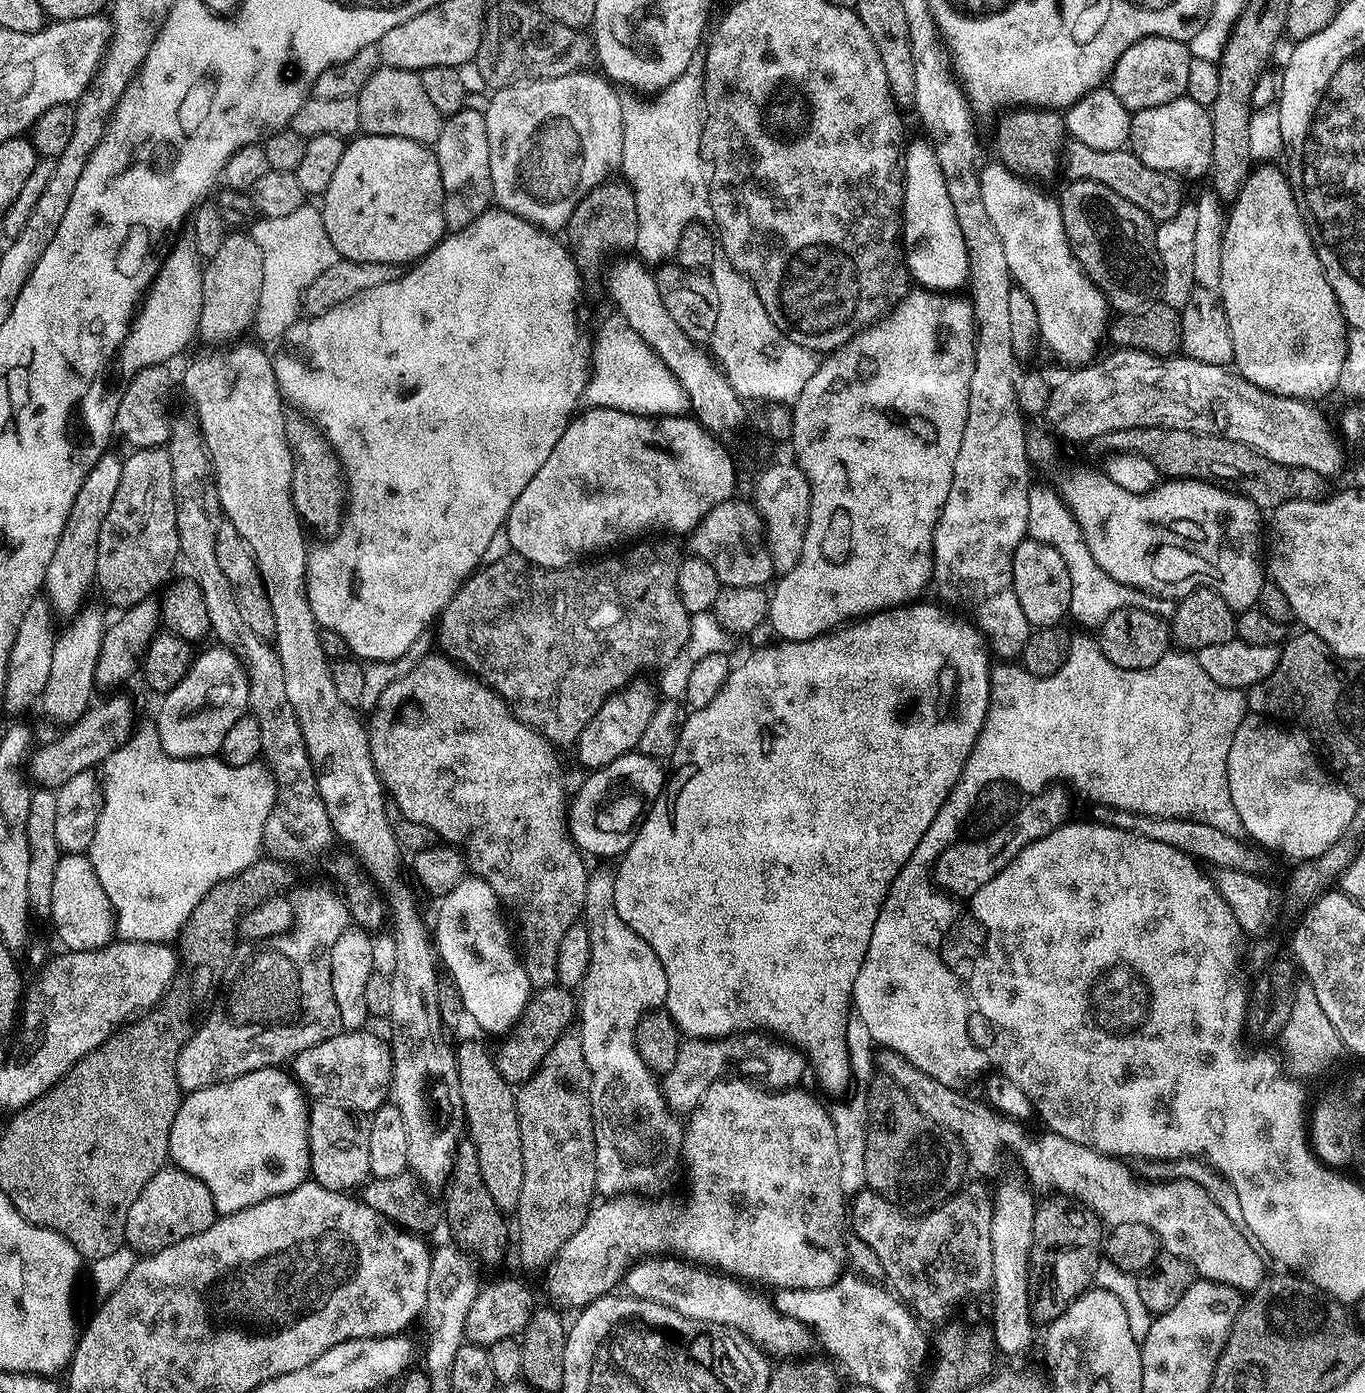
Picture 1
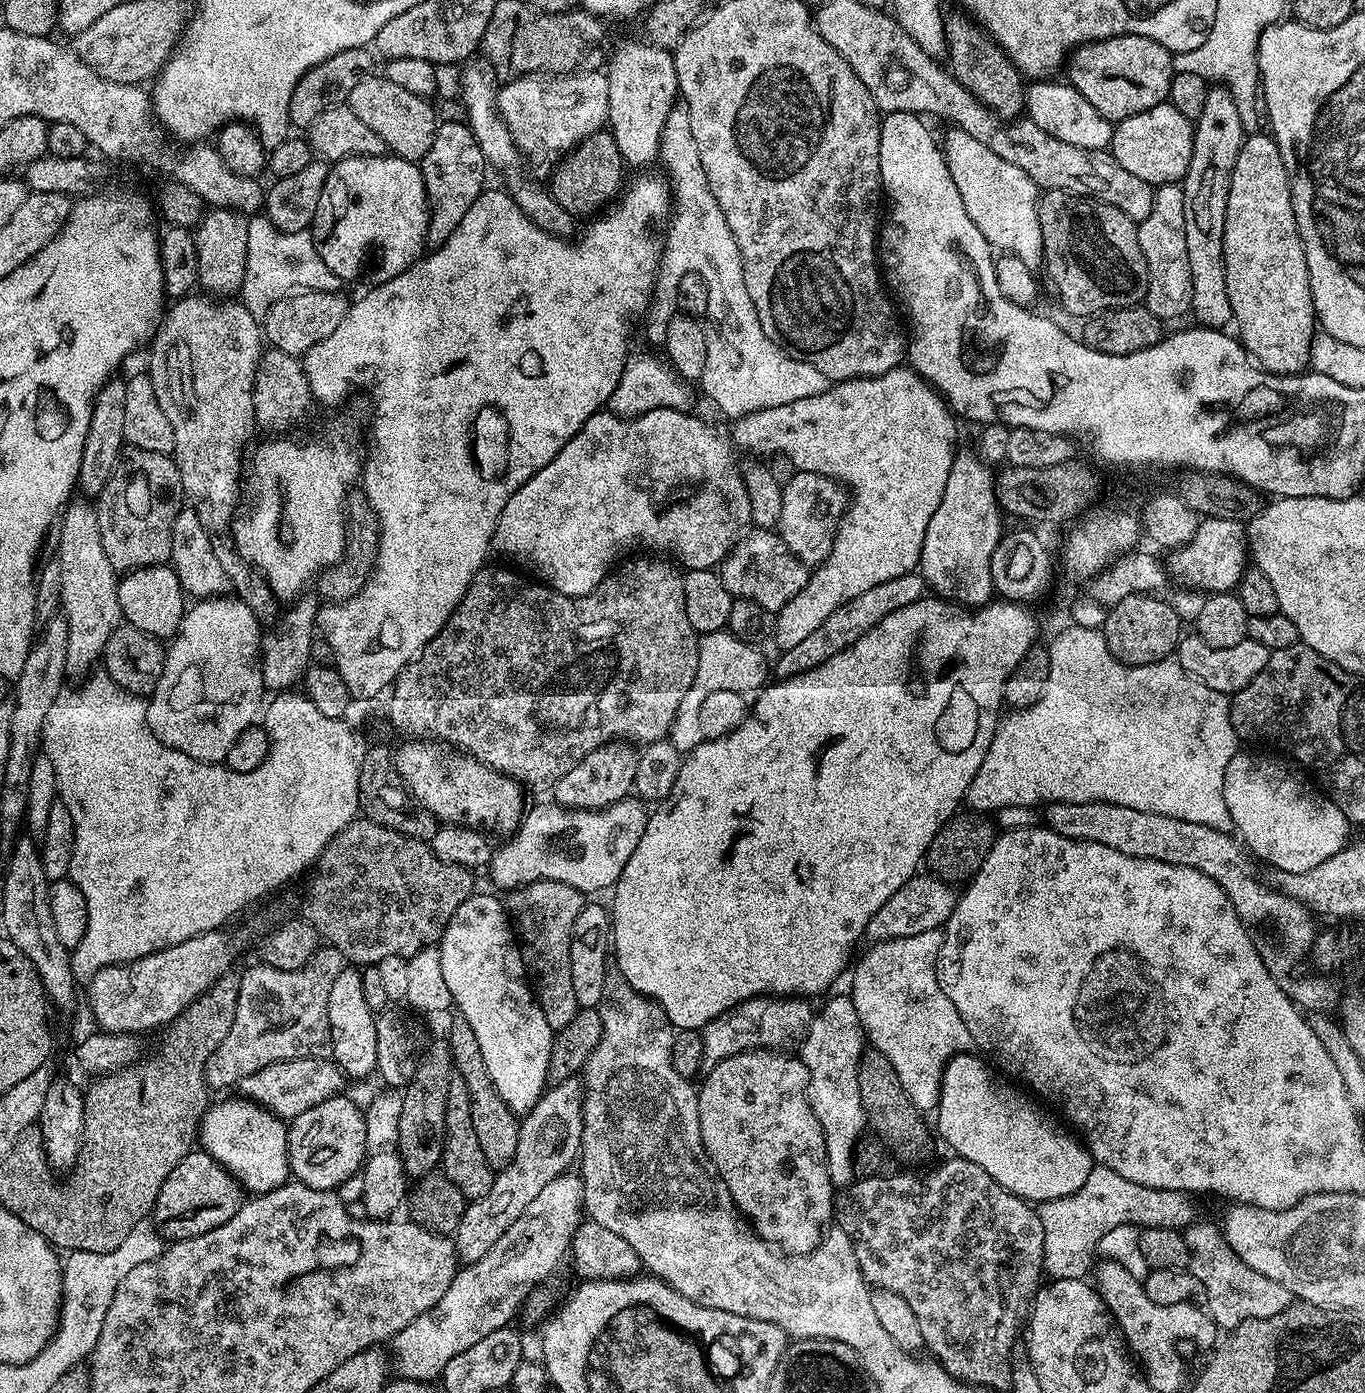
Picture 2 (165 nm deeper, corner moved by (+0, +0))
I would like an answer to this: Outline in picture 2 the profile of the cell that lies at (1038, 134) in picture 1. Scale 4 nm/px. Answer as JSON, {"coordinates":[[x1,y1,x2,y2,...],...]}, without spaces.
{"coordinates":[[968,14,949,15,944,22,944,40,948,43,947,59,952,59,950,72,970,91,1003,118,1016,118,1025,111,1025,85,1020,85,1022,73,1004,49]]}

